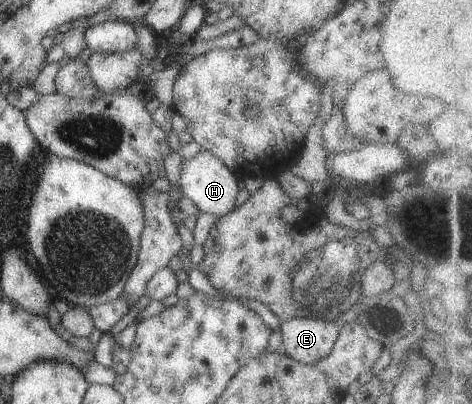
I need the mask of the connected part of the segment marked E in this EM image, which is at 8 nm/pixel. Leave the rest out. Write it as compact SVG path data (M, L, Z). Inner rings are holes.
M289 318L280 324L282 351L295 361L312 364L329 355L338 336L334 321Z

